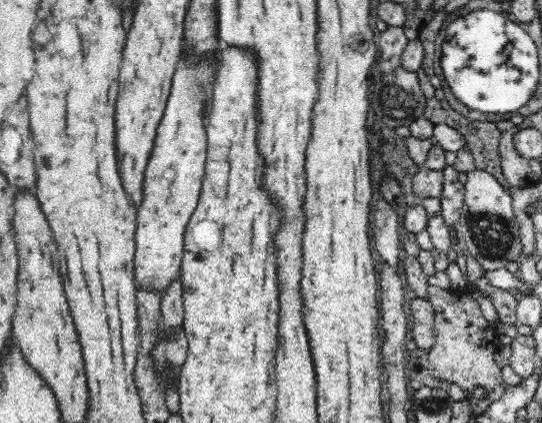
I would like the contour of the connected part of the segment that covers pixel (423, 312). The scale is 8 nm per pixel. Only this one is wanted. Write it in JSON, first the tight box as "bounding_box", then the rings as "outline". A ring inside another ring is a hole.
{"bounding_box":[409,297,434,350],"outline":[[[417,297],[409,303],[411,309],[412,346],[429,350],[434,343],[434,309],[429,300]]]}

